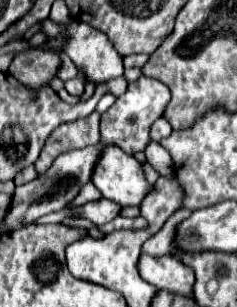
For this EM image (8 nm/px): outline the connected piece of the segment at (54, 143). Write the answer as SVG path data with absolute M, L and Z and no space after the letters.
M92 112L90 116L86 116L82 120L60 124L48 136L48 140L46 140L46 144L44 144L38 160L34 162L36 172L44 174L44 170L48 170L48 166L52 166L52 162L56 160L56 156L60 156L64 152L98 144L100 142L98 124L100 124L100 114L96 114L96 112Z

